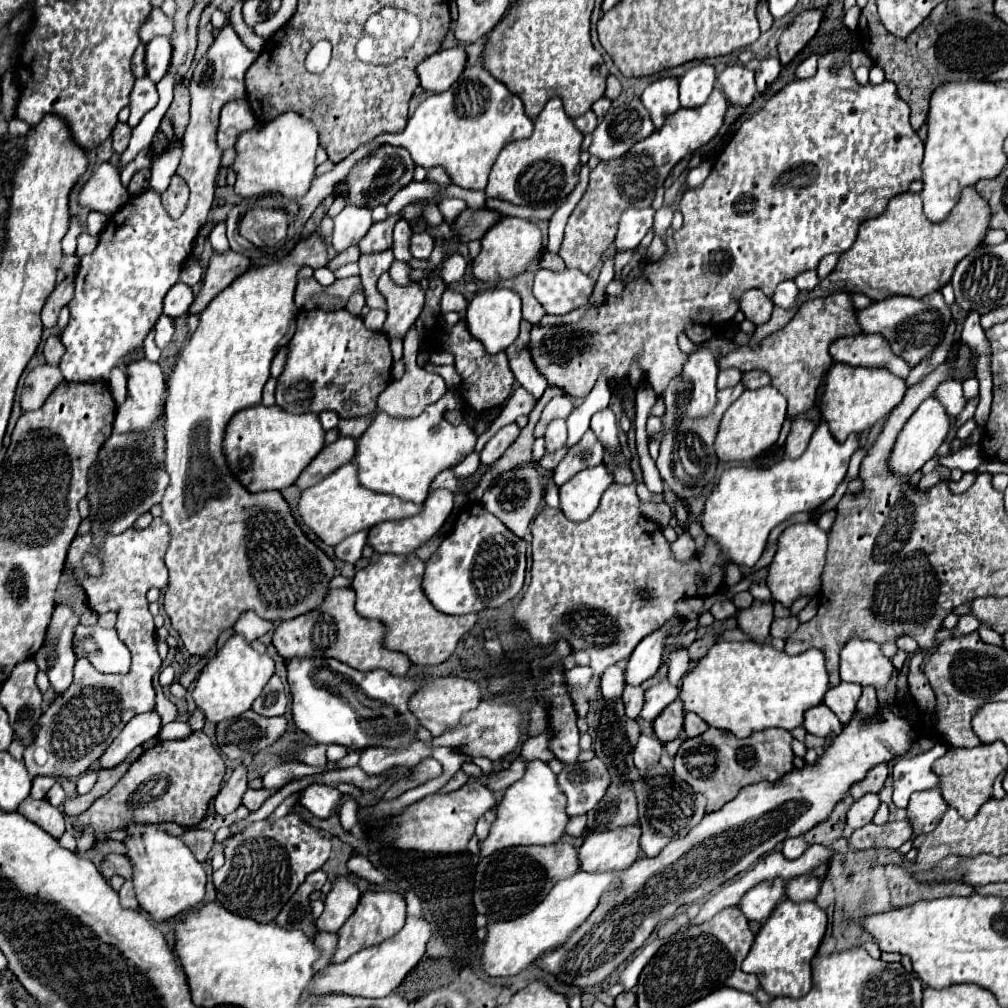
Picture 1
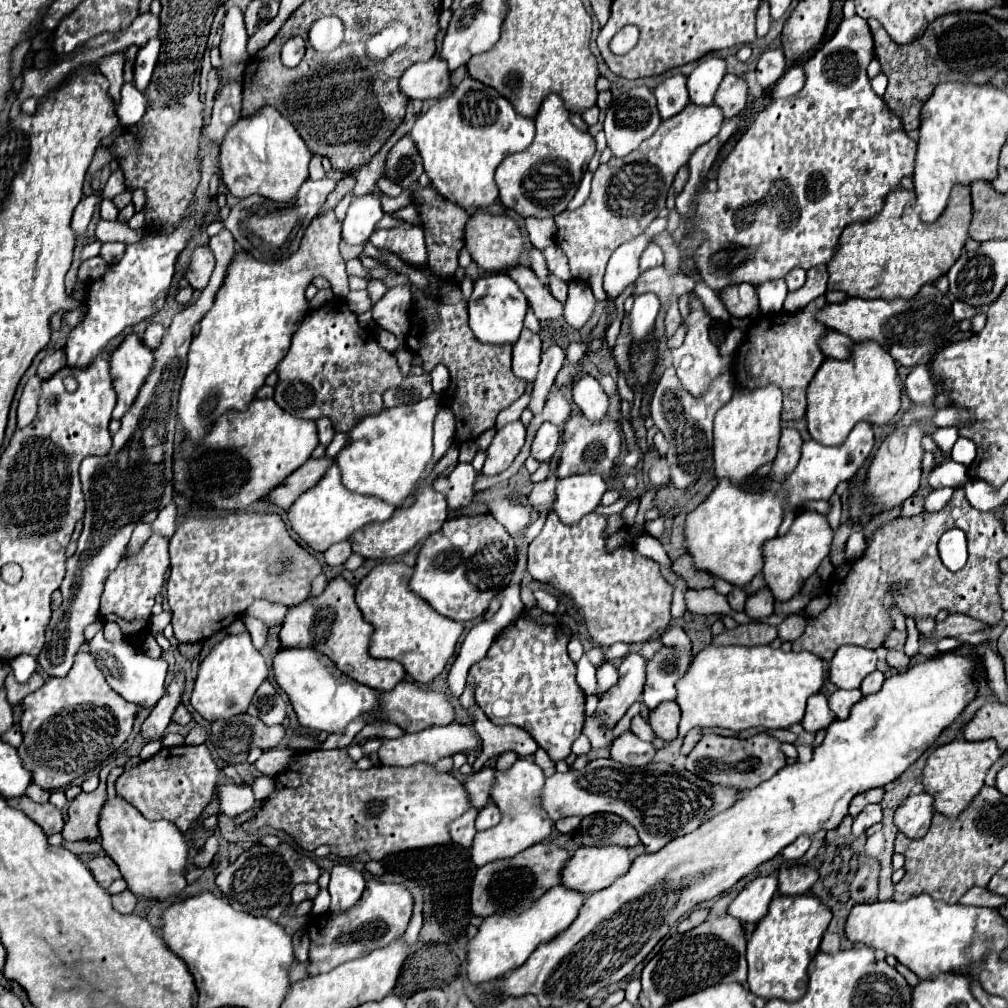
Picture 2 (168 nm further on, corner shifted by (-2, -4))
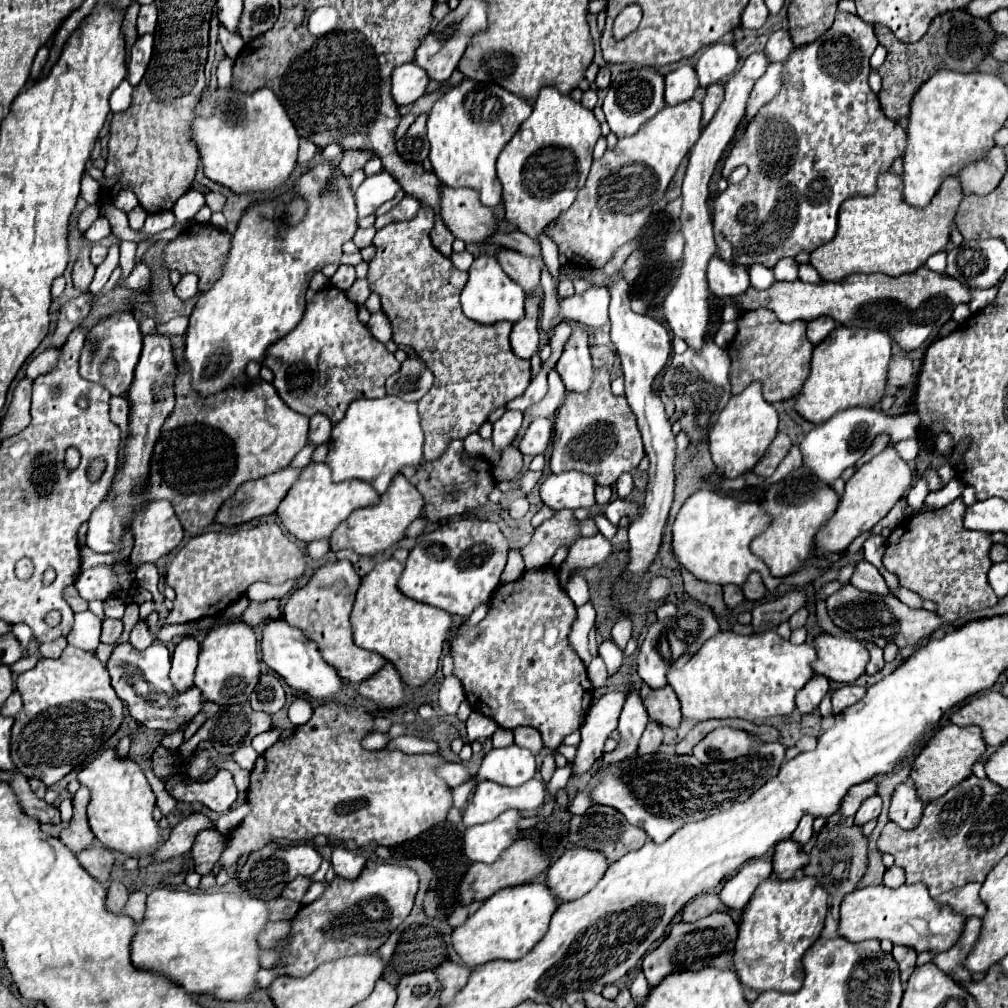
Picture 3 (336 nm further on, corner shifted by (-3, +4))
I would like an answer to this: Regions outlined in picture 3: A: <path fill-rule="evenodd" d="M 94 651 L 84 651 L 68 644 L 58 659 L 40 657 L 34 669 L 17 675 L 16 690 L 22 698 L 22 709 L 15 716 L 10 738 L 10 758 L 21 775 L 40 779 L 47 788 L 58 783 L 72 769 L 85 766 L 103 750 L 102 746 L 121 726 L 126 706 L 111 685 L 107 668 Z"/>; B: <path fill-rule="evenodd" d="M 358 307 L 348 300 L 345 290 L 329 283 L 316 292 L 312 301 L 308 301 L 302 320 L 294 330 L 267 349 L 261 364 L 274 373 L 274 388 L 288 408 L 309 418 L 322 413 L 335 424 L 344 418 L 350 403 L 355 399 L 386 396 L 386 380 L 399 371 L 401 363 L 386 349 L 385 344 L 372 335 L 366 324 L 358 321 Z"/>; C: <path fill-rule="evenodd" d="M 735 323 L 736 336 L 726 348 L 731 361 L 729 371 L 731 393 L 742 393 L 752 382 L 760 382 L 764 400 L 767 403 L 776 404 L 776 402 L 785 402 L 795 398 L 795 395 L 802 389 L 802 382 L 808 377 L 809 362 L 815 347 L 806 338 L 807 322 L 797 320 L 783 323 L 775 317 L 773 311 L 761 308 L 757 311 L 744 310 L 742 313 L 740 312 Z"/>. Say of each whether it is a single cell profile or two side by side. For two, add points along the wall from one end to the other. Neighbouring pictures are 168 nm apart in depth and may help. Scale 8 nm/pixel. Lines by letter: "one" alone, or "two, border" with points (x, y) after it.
A: one
B: one
C: one

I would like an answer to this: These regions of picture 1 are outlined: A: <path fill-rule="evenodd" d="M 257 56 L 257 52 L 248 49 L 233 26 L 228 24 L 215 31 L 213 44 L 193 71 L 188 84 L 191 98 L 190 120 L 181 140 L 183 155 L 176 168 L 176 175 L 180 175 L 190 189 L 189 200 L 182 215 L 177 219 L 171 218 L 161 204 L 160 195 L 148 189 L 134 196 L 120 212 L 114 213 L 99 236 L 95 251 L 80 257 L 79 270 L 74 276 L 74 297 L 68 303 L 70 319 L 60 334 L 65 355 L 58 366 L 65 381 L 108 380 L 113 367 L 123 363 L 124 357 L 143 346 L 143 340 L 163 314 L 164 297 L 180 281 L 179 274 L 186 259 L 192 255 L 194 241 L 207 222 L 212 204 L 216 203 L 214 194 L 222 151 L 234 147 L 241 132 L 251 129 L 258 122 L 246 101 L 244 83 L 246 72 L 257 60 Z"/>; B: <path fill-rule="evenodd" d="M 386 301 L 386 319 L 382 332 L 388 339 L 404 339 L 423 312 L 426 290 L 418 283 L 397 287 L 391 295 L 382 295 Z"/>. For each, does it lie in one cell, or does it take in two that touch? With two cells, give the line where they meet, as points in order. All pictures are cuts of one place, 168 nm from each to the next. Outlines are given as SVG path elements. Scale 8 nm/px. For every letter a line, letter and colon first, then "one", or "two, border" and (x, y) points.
A: two, border (245, 98), (228, 100), (220, 109), (215, 142), (222, 150)
B: one

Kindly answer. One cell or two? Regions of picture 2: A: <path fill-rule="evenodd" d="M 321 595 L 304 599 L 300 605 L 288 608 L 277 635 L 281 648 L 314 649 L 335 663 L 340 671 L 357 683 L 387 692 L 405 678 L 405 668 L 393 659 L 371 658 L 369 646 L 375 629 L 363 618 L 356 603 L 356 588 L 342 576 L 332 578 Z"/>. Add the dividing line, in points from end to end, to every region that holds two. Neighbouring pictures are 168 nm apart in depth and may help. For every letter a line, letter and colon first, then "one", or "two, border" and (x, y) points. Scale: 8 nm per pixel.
A: one

